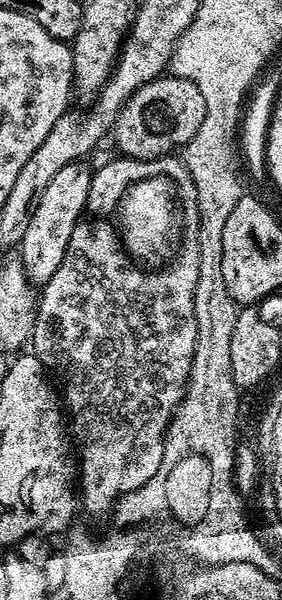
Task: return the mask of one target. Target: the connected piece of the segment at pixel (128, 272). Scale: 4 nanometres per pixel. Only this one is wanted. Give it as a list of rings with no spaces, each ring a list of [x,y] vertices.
[[[116,155],[112,162],[97,168],[92,174],[87,208],[87,212],[96,218],[93,221],[81,220],[74,235],[70,235],[66,259],[62,259],[62,267],[58,267],[58,271],[54,271],[51,279],[42,286],[42,296],[38,301],[30,349],[58,385],[60,380],[62,401],[70,414],[70,429],[78,446],[82,509],[92,517],[111,514],[124,493],[147,486],[151,482],[148,480],[157,476],[163,461],[164,435],[172,422],[172,414],[184,397],[188,376],[192,374],[198,339],[198,319],[194,315],[198,243],[194,239],[181,240],[167,264],[147,273],[148,269],[137,264],[126,252],[117,226],[104,218],[117,212],[129,186],[148,177],[172,175],[176,165],[178,169],[177,158],[172,155],[153,161]]]

